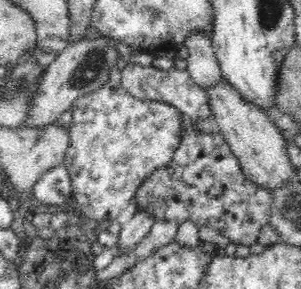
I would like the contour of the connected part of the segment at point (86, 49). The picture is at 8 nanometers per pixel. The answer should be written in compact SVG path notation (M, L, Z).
M84 37L79 41L60 52L42 74L42 80L38 82L38 94L30 102L31 116L25 123L26 128L42 128L56 123L62 112L68 110L76 98L94 92L106 84L110 70L117 66L118 60L122 58L120 52L112 44L107 44L102 37L93 40Z

